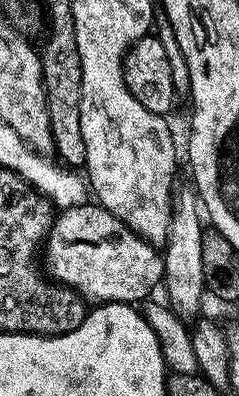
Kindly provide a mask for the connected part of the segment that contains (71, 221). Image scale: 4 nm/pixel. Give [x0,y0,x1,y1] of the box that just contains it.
[42,202,164,305]

